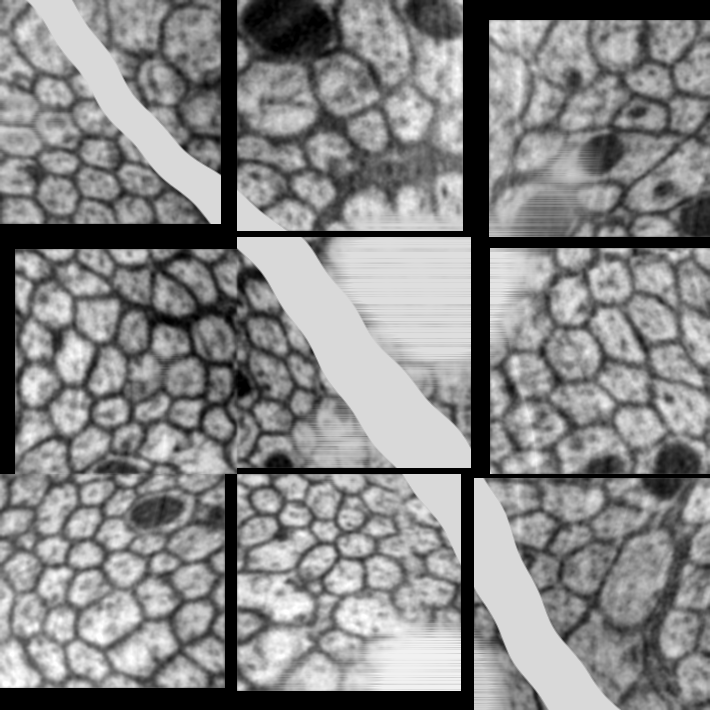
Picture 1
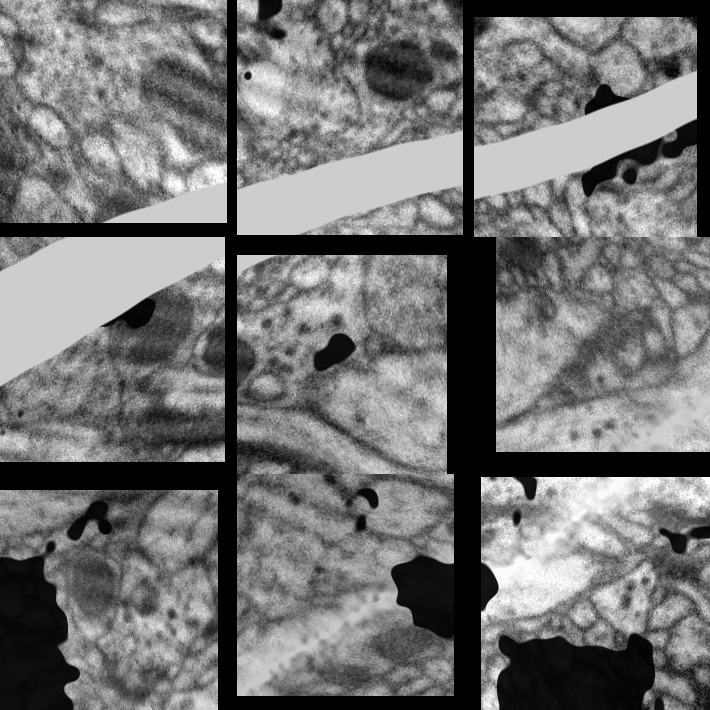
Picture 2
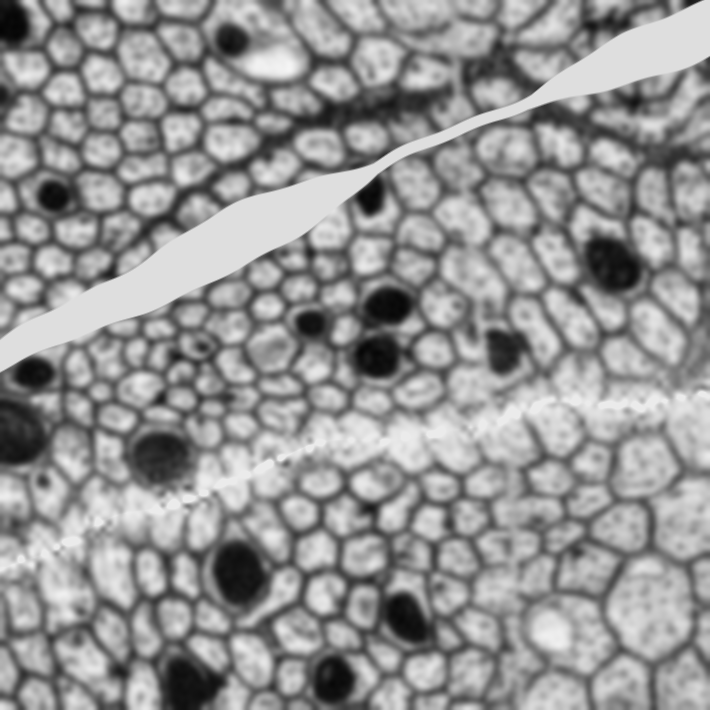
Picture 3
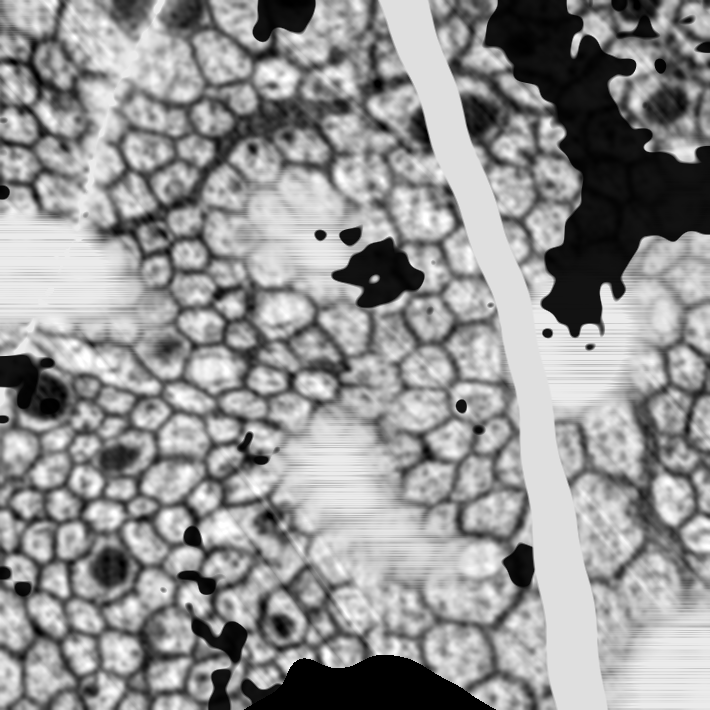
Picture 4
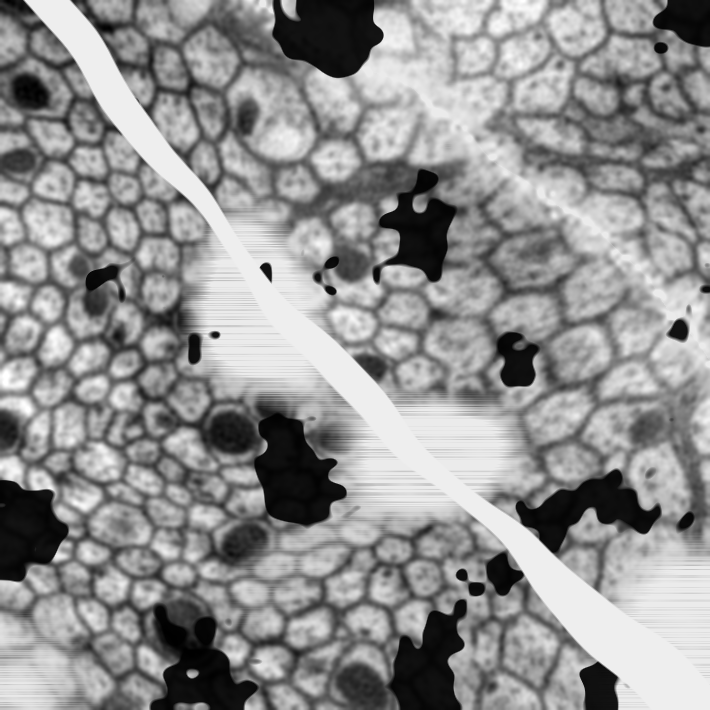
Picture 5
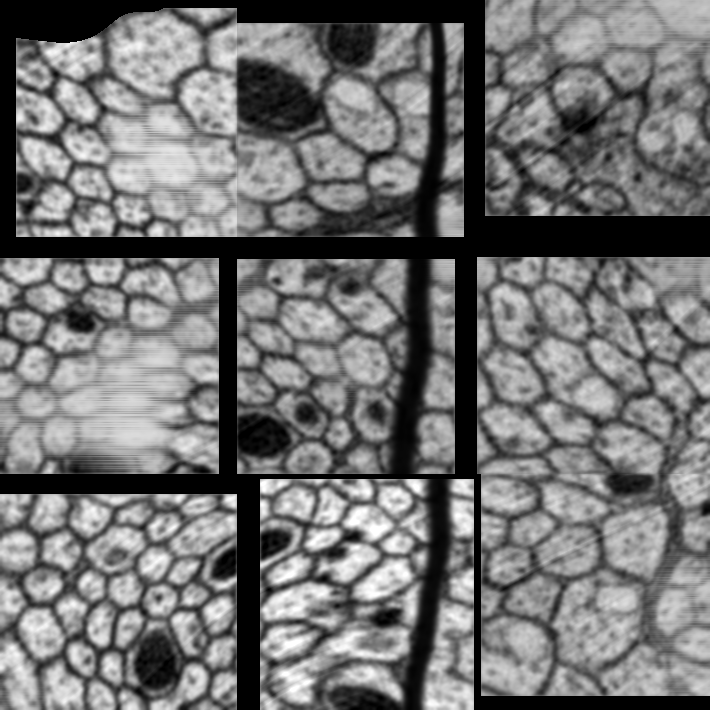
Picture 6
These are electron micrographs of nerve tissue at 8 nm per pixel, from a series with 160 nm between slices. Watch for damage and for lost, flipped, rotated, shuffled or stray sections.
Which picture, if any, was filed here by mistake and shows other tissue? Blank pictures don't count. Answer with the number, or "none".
2

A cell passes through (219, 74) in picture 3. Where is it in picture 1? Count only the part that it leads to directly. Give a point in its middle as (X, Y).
(286, 157)

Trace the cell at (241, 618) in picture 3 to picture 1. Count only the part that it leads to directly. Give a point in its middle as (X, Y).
(151, 644)

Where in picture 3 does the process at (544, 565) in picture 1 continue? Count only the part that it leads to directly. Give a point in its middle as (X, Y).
(590, 500)

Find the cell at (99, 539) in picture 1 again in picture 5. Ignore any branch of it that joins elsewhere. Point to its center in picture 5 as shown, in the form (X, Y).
(166, 544)

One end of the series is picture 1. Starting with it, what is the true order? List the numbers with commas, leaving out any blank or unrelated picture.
1, 4, 6, 5, 3

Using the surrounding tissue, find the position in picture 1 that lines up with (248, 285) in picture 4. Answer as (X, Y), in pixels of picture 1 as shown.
(316, 380)

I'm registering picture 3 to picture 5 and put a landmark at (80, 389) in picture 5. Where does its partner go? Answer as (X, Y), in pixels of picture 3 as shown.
(109, 334)

